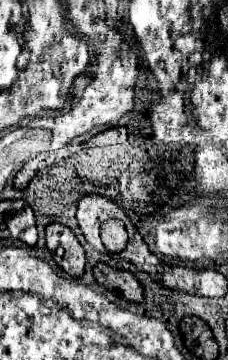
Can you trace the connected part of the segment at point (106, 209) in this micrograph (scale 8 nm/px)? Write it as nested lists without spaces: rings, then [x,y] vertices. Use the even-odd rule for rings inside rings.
[[[100,194],[82,196],[82,200],[78,202],[76,218],[78,218],[78,226],[84,234],[84,238],[98,252],[106,252],[106,248],[102,244],[102,238],[100,238],[100,224],[108,218],[128,220],[124,210],[114,200],[110,200],[106,196],[100,196]]]

